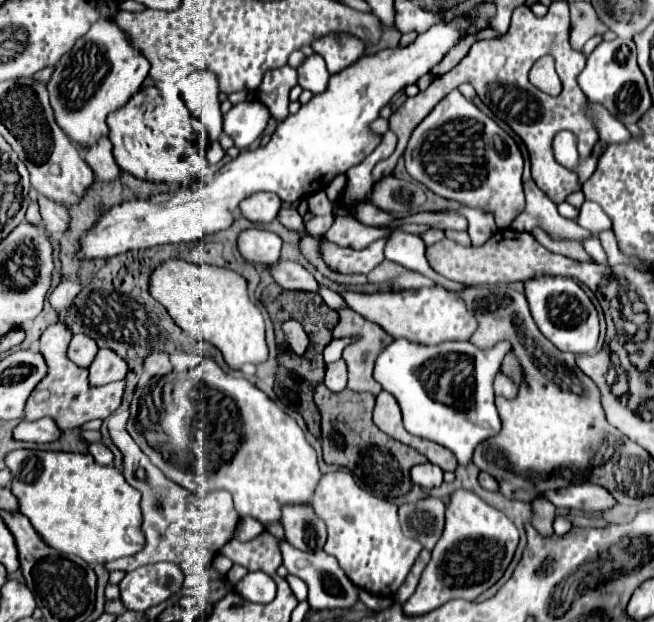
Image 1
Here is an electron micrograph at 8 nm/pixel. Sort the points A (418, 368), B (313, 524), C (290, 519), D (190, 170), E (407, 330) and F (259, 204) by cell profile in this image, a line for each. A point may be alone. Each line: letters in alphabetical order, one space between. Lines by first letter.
A
B C
D
E
F

